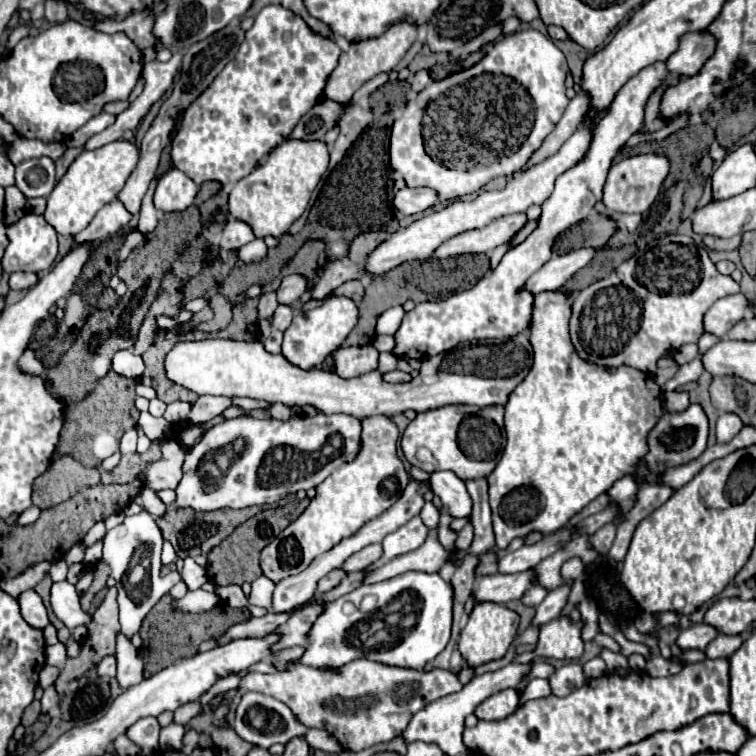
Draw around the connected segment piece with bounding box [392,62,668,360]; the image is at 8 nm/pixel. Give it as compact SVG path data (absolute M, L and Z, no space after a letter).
M654 62L640 70L634 78L630 78L622 90L616 94L610 104L610 112L596 124L592 144L588 154L580 164L566 170L554 186L552 196L542 204L542 216L538 220L538 228L516 248L504 254L502 262L482 278L474 288L464 290L460 294L452 294L440 302L420 302L414 310L404 314L400 328L394 334L392 354L398 358L416 358L424 360L426 356L440 354L450 350L452 346L466 340L494 340L494 338L512 338L530 328L532 320L532 302L534 294L524 288L526 280L540 270L552 258L552 244L556 236L568 230L572 224L578 224L582 218L590 214L594 204L602 200L602 188L616 158L620 146L638 132L644 120L644 104L652 90L668 76L664 62Z

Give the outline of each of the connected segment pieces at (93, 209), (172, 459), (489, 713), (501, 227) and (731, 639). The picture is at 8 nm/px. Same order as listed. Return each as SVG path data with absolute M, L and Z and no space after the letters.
M116 140L98 150L78 154L78 158L70 164L68 172L62 176L62 180L48 196L48 206L44 212L46 222L58 234L64 236L74 236L76 232L84 230L102 206L116 200L118 192L124 188L124 182L136 168L138 160L140 160L140 150L126 140Z
M176 440L166 442L166 452L158 462L154 462L146 472L146 486L154 490L174 490L180 482L182 464L184 464L184 448Z
M514 688L502 690L490 698L486 698L478 708L476 708L476 716L480 720L502 720L508 714L514 714L518 710L520 704L520 694Z
M510 214L490 222L480 230L462 232L450 240L446 240L436 252L436 258L450 258L458 254L484 254L492 252L496 246L510 242L524 226L528 218L526 214Z
M720 634L716 640L712 640L708 644L706 656L708 658L730 658L740 646L742 646L742 638L738 634L734 634L734 636Z

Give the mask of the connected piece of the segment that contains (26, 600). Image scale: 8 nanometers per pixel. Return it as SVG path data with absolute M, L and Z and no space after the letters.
M34 590L22 592L22 596L18 598L18 602L20 602L20 610L22 610L24 620L26 620L32 628L44 630L44 628L48 626L46 608L44 608L44 604L42 604L42 598L40 598Z

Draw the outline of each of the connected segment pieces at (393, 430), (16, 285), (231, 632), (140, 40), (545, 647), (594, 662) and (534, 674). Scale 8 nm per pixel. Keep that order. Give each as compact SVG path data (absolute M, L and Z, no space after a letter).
M386 416L362 420L362 450L358 456L334 470L318 488L310 506L276 536L260 554L260 568L266 578L278 584L282 578L302 572L316 556L332 550L340 540L352 536L360 526L378 518L390 508L408 484L408 474L396 456L398 428Z
M16 272L10 276L12 290L26 290L26 288L32 288L36 282L38 282L38 274L32 274L32 272Z
M268 610L266 616L262 618L250 618L246 622L234 624L230 626L220 638L218 638L218 646L224 646L236 638L262 638L264 634L274 632L276 626L284 624L290 618L290 614L276 614L272 610Z
M142 10L136 14L128 14L128 18L124 18L124 20L104 18L104 20L96 22L94 28L100 32L108 32L108 34L124 32L126 36L132 38L132 42L138 48L154 48L158 52L164 46L160 46L160 42L156 42L156 36L152 34L152 22L154 22L154 14L150 10Z
M570 616L554 618L552 622L544 624L540 630L538 648L532 652L516 654L516 662L530 662L536 656L548 656L548 658L578 658L582 656L582 620L572 622Z
M593 658L583 664L584 675L586 678L598 678L607 672L605 662L601 658Z
M534 662L534 666L532 666L530 674L522 680L520 688L516 688L516 690L518 690L518 692L522 692L522 690L524 690L524 686L528 684L528 680L532 680L532 678L550 678L552 674L554 674L554 666L550 666L550 664L546 664L546 662Z

